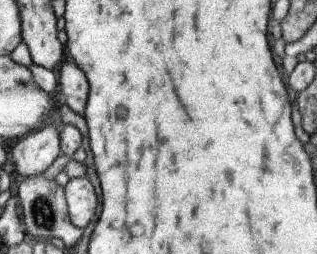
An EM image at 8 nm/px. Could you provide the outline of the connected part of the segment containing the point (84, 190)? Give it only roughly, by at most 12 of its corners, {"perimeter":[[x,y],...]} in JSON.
{"perimeter":[[85,176],[63,190],[68,220],[83,230],[96,215],[96,191]]}

